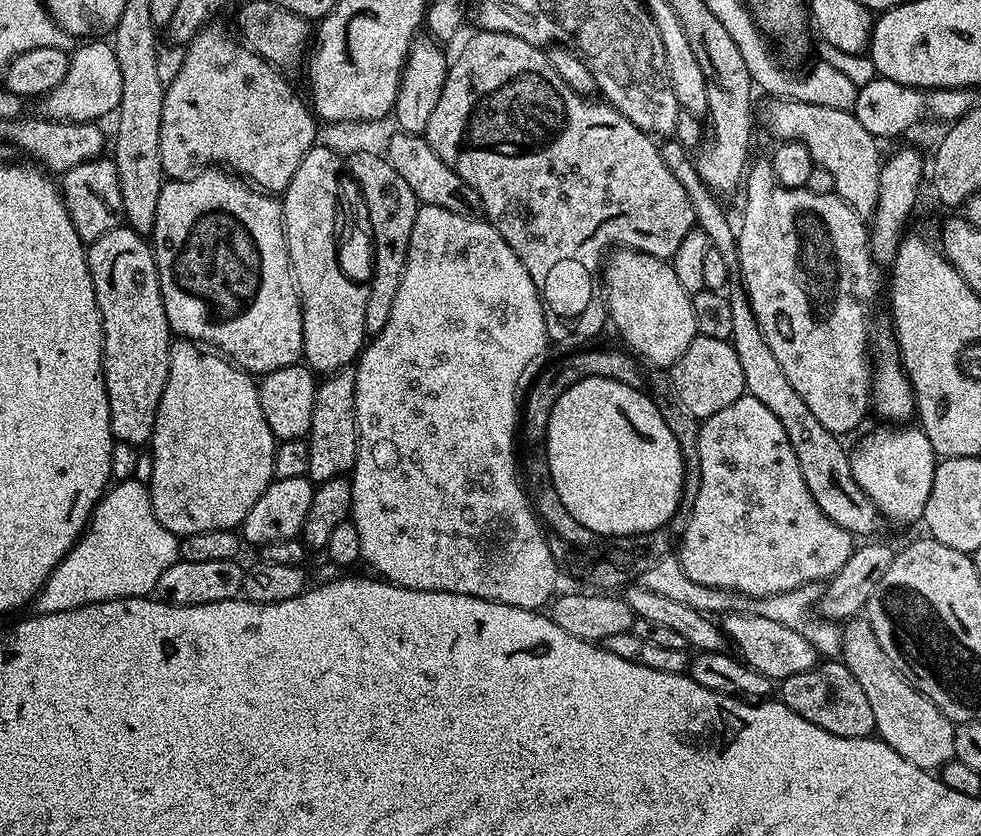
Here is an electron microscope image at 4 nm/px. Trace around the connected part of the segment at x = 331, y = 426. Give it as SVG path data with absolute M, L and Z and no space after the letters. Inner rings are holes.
M349 366L325 375L314 398L314 414L306 437L310 450L308 479L313 485L348 476L356 464L356 369Z

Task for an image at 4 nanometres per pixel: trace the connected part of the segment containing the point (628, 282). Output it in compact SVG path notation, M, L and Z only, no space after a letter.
M621 247L603 265L602 287L611 323L616 323L621 338L641 361L649 360L653 369L668 370L686 354L686 346L698 335L692 298L682 290L668 260Z

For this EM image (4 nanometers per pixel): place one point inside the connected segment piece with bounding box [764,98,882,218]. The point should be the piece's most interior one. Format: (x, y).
(839, 145)

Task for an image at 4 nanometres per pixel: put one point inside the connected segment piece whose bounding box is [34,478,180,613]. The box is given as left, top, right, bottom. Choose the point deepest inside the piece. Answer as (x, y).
(124, 550)

